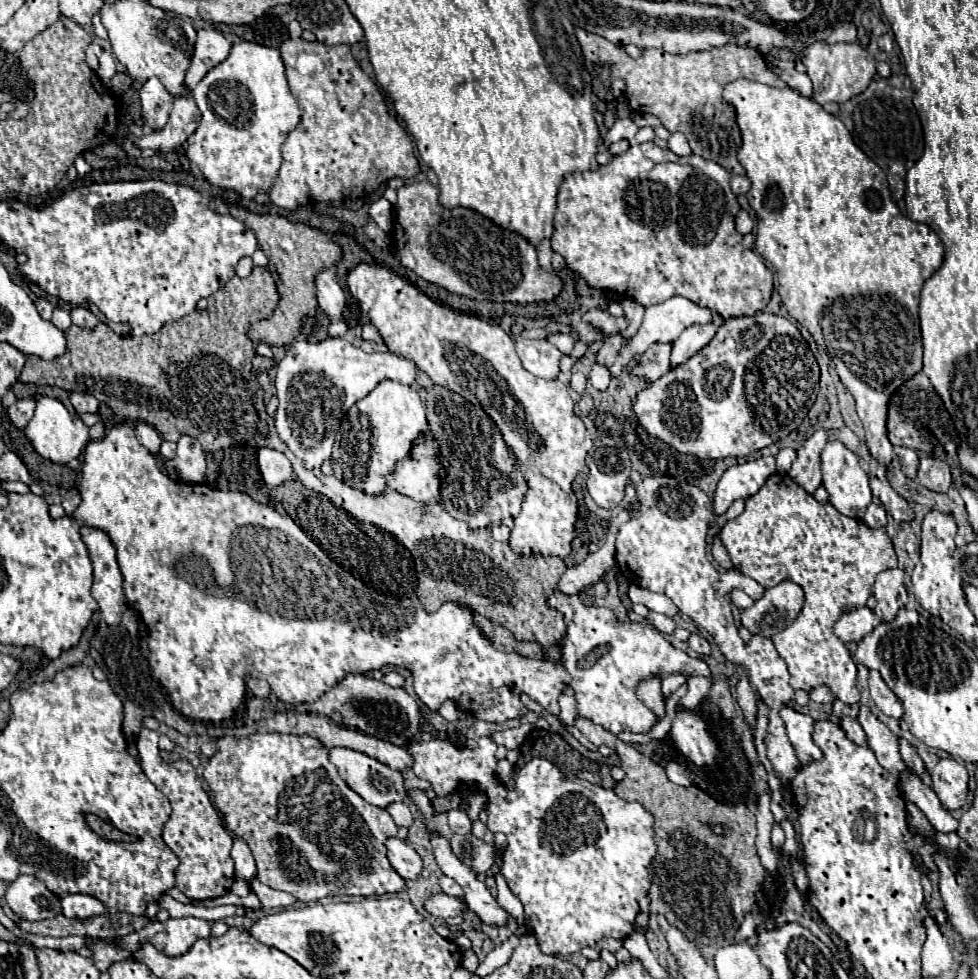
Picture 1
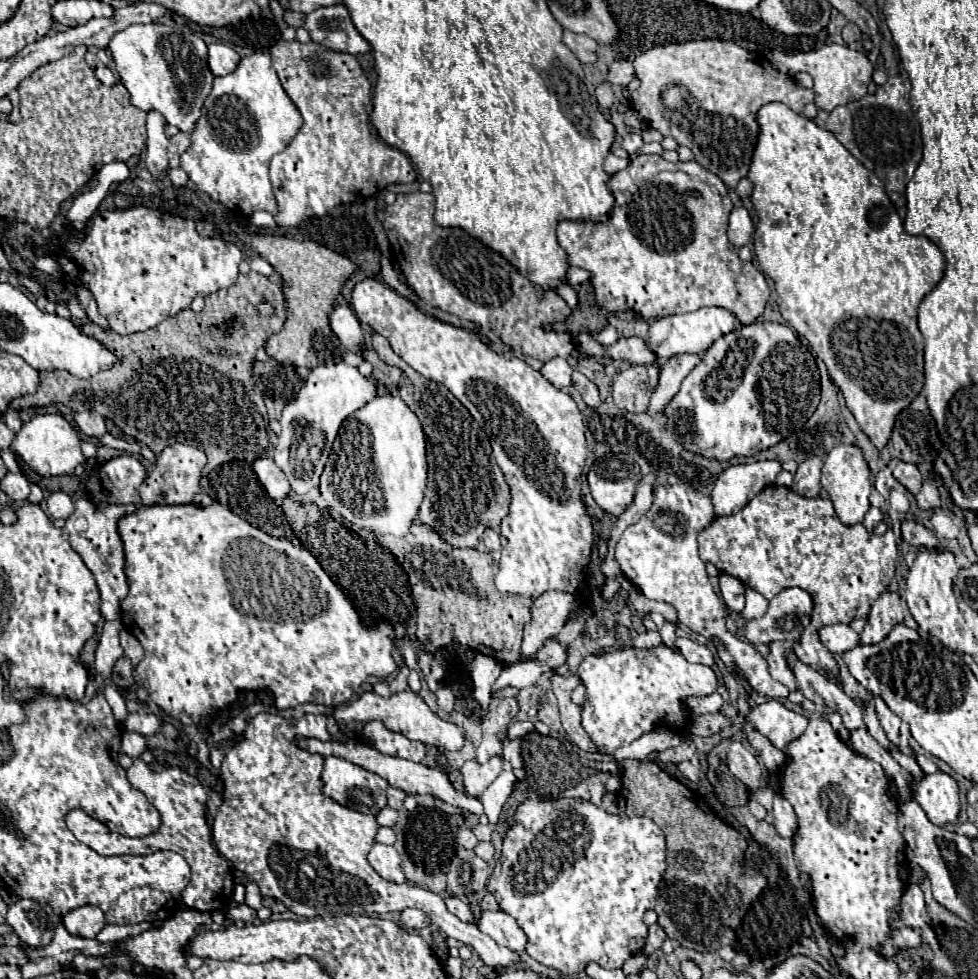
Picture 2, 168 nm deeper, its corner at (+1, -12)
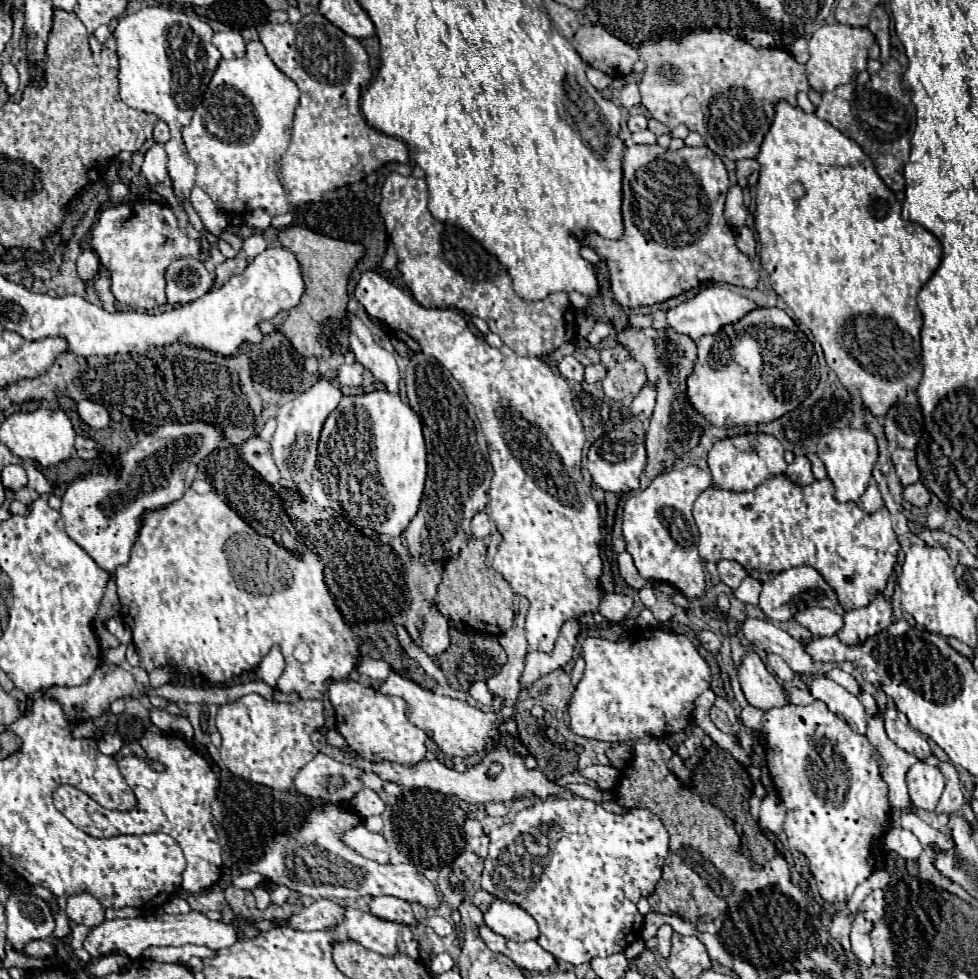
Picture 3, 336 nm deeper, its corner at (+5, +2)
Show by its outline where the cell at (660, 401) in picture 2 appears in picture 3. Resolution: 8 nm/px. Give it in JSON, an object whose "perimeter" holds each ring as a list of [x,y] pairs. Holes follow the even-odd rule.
{"perimeter":[[[644,385],[642,391],[634,397],[630,411],[640,419],[640,421],[648,421],[652,417],[654,411],[654,403],[656,403],[656,393],[652,385]]]}

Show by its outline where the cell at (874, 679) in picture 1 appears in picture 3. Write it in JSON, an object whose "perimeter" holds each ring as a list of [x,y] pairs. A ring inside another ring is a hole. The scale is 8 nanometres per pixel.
{"perimeter":[[[882,707],[882,715],[884,715],[884,723],[886,723],[886,733],[888,737],[906,753],[914,755],[918,761],[924,761],[926,757],[932,755],[928,739],[922,737],[918,731],[914,731],[908,723],[898,719],[898,713],[890,707]]]}

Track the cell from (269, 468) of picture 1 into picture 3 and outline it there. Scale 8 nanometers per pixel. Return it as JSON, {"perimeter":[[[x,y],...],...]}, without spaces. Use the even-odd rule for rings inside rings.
{"perimeter":[[[252,437],[252,439],[248,439],[248,441],[242,443],[242,457],[270,485],[274,485],[274,483],[280,481],[278,467],[274,465],[274,459],[272,459],[272,453],[270,453],[270,443],[262,441],[260,437]]]}

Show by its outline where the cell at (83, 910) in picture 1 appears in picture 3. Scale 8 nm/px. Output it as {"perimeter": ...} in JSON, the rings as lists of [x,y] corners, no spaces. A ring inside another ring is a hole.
{"perimeter":[[[80,893],[80,895],[68,897],[66,915],[74,923],[82,923],[86,927],[94,927],[94,925],[100,925],[104,921],[104,907],[90,893]]]}

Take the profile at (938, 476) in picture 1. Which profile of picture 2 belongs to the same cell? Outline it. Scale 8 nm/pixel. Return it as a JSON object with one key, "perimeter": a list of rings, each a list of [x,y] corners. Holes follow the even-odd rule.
{"perimeter":[[[926,479],[920,493],[916,495],[916,501],[918,501],[918,507],[920,509],[934,509],[934,507],[940,507],[940,491],[934,483],[934,479]]]}

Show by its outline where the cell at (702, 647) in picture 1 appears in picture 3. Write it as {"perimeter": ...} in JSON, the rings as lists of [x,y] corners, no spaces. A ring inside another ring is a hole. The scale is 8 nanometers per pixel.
{"perimeter":[[[702,631],[700,633],[700,641],[702,641],[702,647],[706,649],[706,651],[710,651],[710,653],[718,653],[718,649],[720,649],[720,639],[718,639],[718,635],[714,635],[712,631]]]}

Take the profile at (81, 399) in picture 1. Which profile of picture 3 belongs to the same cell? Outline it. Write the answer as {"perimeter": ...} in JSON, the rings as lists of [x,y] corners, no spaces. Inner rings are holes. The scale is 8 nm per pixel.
{"perimeter":[[[80,401],[78,403],[78,413],[84,423],[88,423],[92,429],[104,429],[110,423],[110,415],[104,405],[94,403],[94,401]]]}

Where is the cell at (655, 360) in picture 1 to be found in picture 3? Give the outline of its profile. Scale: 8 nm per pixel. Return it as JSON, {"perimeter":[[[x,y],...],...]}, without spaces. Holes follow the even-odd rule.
{"perimeter":[[[626,359],[622,363],[616,363],[612,369],[608,369],[606,377],[602,379],[602,387],[604,393],[618,401],[618,393],[622,389],[622,393],[626,395],[626,399],[638,395],[638,391],[646,385],[646,373],[642,369],[642,365],[634,359]]]}

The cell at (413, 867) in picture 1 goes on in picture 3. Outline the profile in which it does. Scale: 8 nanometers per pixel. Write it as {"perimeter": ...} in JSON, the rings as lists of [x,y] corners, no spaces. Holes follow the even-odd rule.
{"perimeter":[[[358,825],[354,829],[348,829],[342,833],[342,843],[346,843],[350,849],[360,853],[364,859],[376,861],[376,863],[388,863],[388,843],[380,833],[370,833],[364,825]]]}

